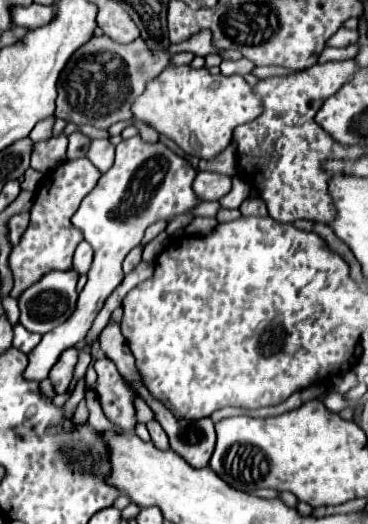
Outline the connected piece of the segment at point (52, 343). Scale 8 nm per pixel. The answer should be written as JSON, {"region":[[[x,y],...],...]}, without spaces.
{"region":[[[136,135],[116,145],[114,165],[100,177],[90,197],[84,197],[80,209],[72,217],[74,227],[82,231],[84,239],[94,249],[94,263],[88,271],[88,283],[82,289],[70,319],[58,329],[42,335],[38,347],[28,355],[30,365],[26,367],[26,377],[32,381],[46,379],[62,351],[84,341],[98,311],[104,307],[104,301],[122,283],[122,261],[136,245],[140,245],[146,227],[156,221],[172,221],[204,203],[204,199],[192,189],[194,179],[196,169],[184,157],[170,151],[162,141],[150,143]]]}

